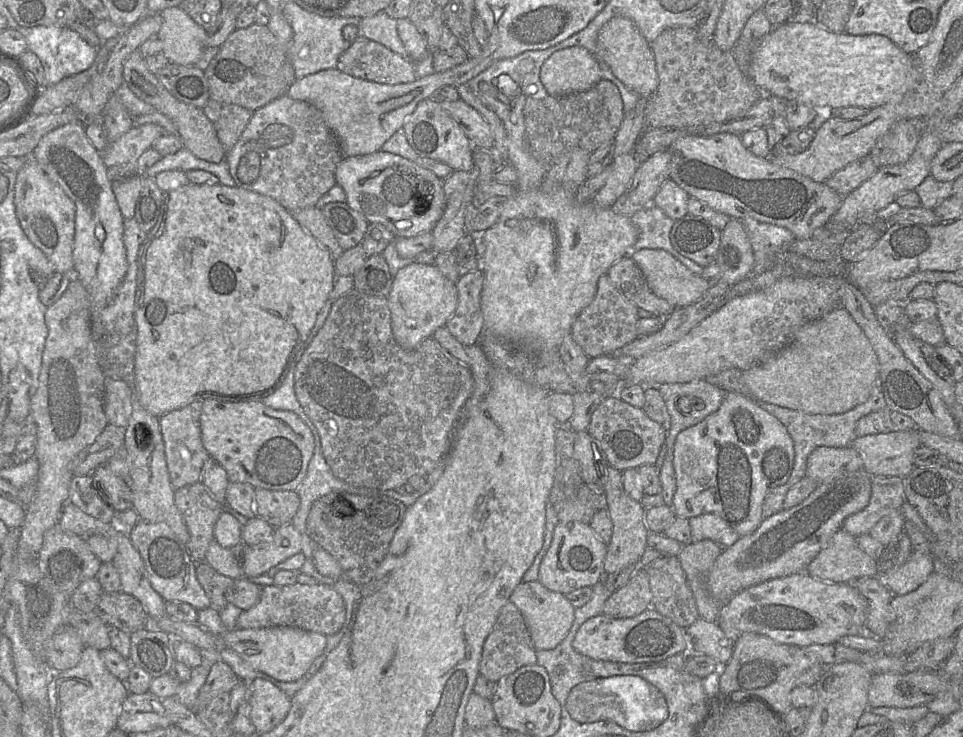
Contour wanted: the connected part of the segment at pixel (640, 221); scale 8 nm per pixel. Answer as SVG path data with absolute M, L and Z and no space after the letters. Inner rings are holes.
M651 206L636 211L630 216L630 221L638 228L639 236L631 251L640 249L662 249L670 253L688 270L700 275L702 266L680 254L671 244L670 232L675 220L662 210Z

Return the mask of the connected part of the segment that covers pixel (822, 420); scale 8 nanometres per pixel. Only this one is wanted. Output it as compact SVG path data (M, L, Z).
M880 376L875 380L869 398L853 409L842 414L810 414L800 410L793 410L767 402L758 402L761 408L774 416L787 429L794 445L794 463L788 481L772 489L765 497L762 506L763 518L783 510L783 502L789 489L798 481L806 477L807 459L810 453L817 447L847 447L851 446L856 438L855 427L857 422L872 412L881 411L886 408L886 401L882 390Z

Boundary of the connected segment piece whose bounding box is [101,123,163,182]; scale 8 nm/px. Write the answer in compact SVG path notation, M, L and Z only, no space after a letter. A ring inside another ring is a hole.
M151 123L143 124L132 127L120 139L108 144L101 152L101 157L109 180L115 182L136 175L139 157L162 134L162 127Z

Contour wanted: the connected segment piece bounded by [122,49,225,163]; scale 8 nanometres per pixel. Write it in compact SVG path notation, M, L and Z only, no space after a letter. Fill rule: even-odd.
M139 49L133 51L125 60L122 71L123 82L142 101L153 106L159 113L169 118L176 126L177 134L187 148L197 158L211 163L220 163L225 151L217 137L213 124L206 117L203 108L181 102L172 96L161 84L156 74L151 72Z

